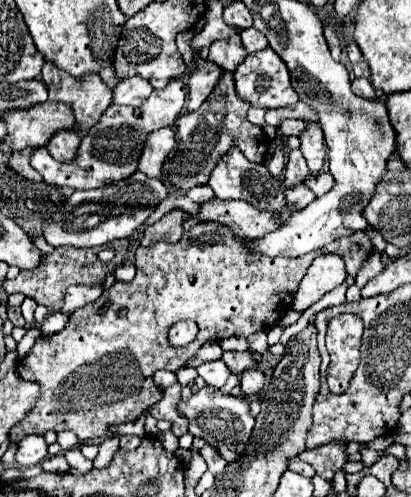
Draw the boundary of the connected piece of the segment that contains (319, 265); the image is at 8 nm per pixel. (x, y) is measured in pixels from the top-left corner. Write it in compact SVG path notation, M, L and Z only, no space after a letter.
M322 254L314 258L306 276L300 282L296 298L292 302L292 310L304 312L314 302L318 302L326 292L346 282L344 260L336 254Z

